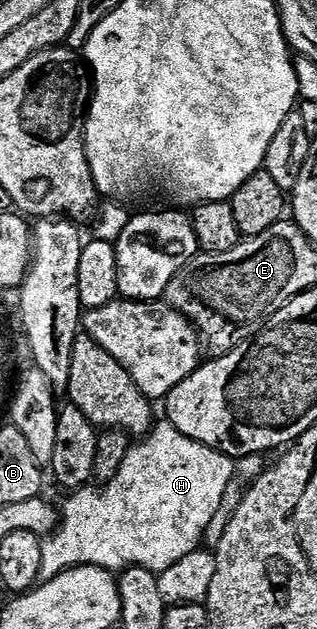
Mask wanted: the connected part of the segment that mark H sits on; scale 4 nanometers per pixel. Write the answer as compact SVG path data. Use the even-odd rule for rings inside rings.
M159 419L145 436L127 450L127 457L111 481L101 487L73 489L67 495L70 497L60 504L60 530L55 531L52 538L42 541L42 580L56 578L70 568L79 568L81 564L91 564L115 574L121 574L125 568L143 568L155 574L168 570L168 566L180 562L184 554L199 551L208 522L212 522L216 510L220 510L224 490L235 483L234 464L235 461L223 452L180 434L180 430L176 430L169 420Z

